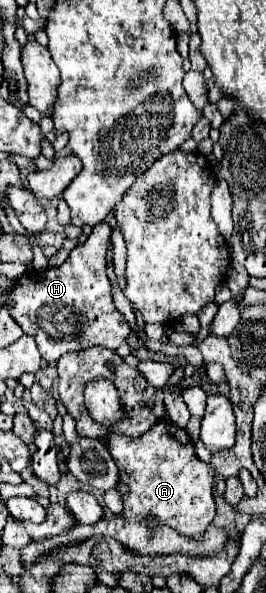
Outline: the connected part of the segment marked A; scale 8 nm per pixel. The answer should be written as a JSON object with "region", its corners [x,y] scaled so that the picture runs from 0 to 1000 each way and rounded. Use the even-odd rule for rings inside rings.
{"region":[[[602,708],[519,739],[414,732],[391,752],[444,782],[444,813],[481,820],[459,863],[481,880],[526,884],[549,867],[579,867],[609,887],[639,887],[707,907],[752,907],[767,901],[812,867],[797,840],[805,789],[737,772],[729,749],[699,725],[632,708]]]}

